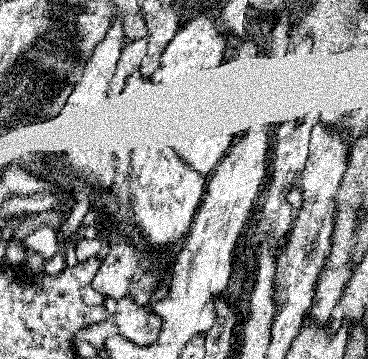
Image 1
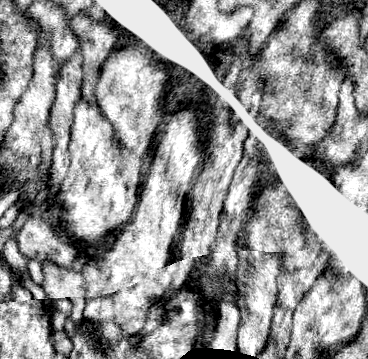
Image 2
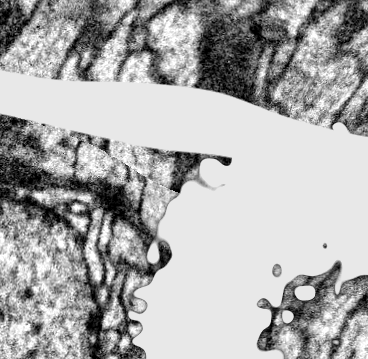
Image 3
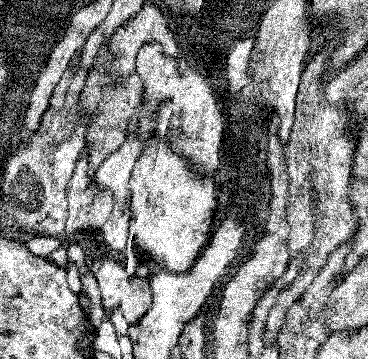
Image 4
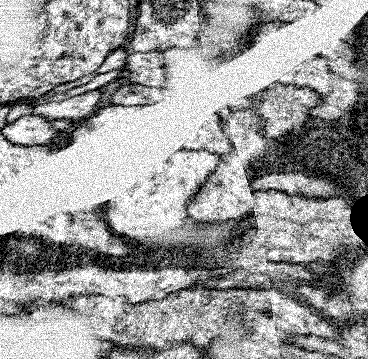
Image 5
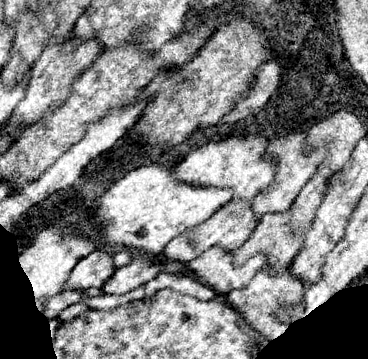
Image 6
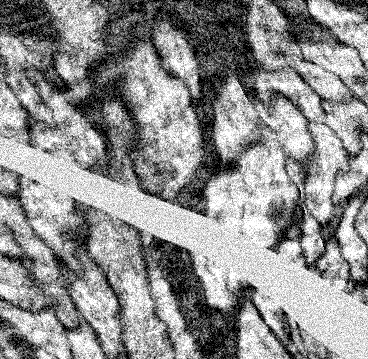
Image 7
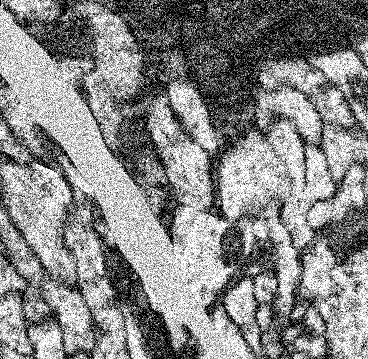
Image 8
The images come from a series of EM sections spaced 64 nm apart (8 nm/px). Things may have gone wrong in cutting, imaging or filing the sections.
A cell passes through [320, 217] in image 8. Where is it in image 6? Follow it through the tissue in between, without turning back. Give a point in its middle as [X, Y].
[216, 267]

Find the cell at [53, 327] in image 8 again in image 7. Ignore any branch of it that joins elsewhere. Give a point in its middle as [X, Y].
[87, 356]

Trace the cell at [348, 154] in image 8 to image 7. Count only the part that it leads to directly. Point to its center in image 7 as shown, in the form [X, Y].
[345, 117]

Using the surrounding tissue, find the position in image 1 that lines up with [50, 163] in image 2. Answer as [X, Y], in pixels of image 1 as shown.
[107, 204]

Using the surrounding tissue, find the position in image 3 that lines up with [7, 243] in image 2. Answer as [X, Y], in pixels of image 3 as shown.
[102, 230]

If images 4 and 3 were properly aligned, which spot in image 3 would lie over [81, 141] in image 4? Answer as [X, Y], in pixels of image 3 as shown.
[63, 55]

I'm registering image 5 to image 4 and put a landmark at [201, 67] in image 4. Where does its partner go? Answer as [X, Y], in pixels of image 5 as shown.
[297, 151]

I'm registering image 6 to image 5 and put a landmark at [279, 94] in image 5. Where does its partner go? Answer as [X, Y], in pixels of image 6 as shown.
[308, 159]

